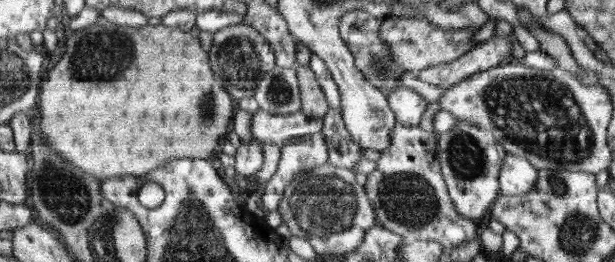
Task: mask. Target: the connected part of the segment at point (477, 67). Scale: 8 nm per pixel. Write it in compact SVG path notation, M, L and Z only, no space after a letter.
M493 36L488 42L476 46L469 54L461 55L453 63L437 65L418 71L418 78L428 84L449 88L473 75L499 67L513 60L513 40L509 36Z

